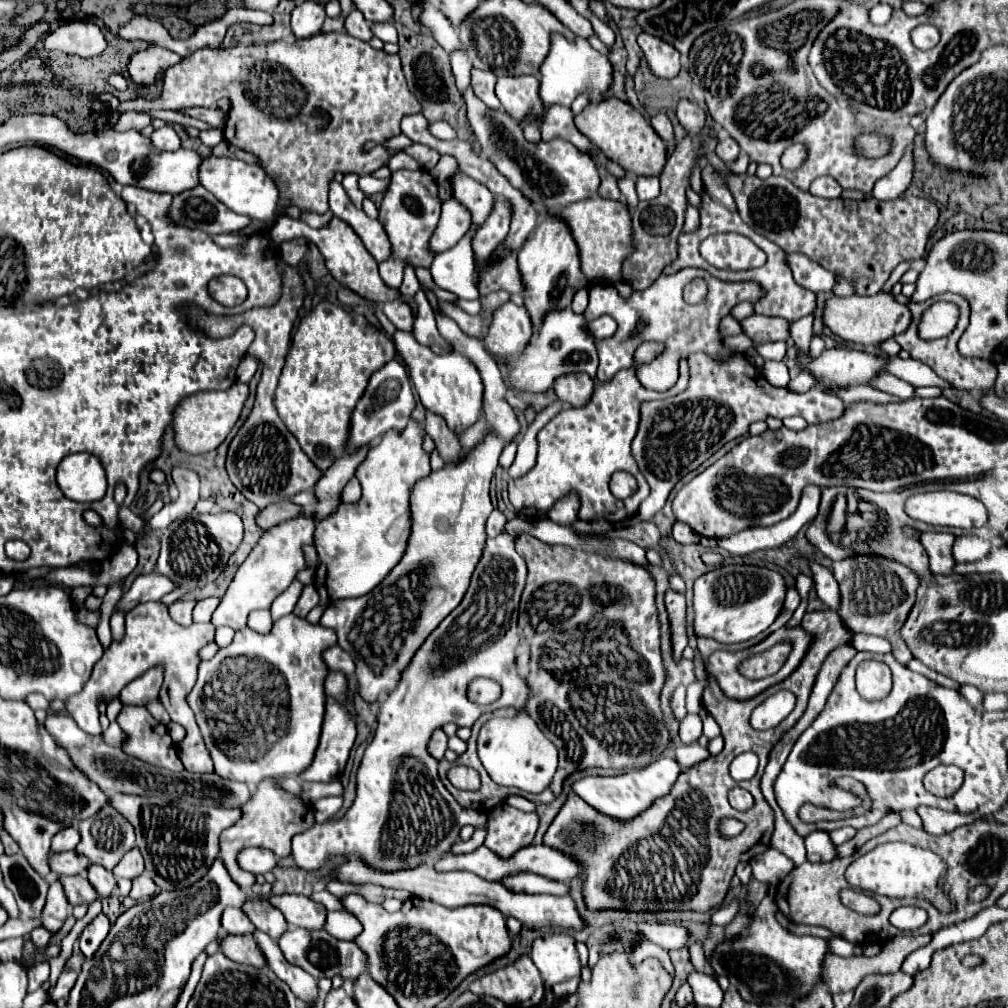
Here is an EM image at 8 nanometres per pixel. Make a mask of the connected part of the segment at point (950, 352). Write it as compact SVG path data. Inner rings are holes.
M941 294L941 296L933 296L933 298L927 300L927 302L921 302L921 304L911 302L911 304L907 304L907 306L909 306L909 310L913 312L913 322L911 322L909 330L903 332L903 334L899 334L899 336L895 336L895 340L901 344L903 350L907 350L907 352L911 354L911 358L925 362L939 378L943 378L945 382L949 382L953 388L959 388L959 390L989 390L989 388L993 388L993 384L995 384L995 380L997 380L997 368L995 368L995 364L983 362L983 360L975 360L975 358L965 358L965 356L961 356L959 350L957 350L957 340L959 340L959 336L963 334L963 330L965 330L967 324L969 324L969 304L967 304L967 300L965 300L963 296L957 296L957 294ZM937 300L945 300L945 302L957 304L957 306L959 306L959 322L957 322L955 330L953 330L949 336L937 338L937 340L923 340L923 338L919 338L919 332L917 332L919 320L921 320L923 312L925 312L931 304L935 304Z

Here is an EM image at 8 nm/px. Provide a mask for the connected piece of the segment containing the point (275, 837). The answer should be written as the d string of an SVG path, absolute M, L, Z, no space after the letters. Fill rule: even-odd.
M267 778L267 780L263 780L257 786L257 792L243 806L243 818L233 828L227 828L221 834L221 852L219 852L219 856L223 858L223 862L225 862L231 878L241 888L251 888L255 884L255 876L249 874L249 872L243 872L239 868L239 862L237 862L239 852L243 848L249 848L249 846L271 846L271 850L279 858L287 858L291 854L291 838L297 832L305 832L313 824L315 824L313 808L311 806L305 806L299 800L299 796L285 792L279 786L279 778Z

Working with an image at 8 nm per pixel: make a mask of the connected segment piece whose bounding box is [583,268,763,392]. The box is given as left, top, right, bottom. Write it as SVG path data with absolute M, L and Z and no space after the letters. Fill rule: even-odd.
M683 268L675 274L659 276L659 280L655 280L655 284L651 284L645 290L633 290L629 298L619 296L617 288L611 284L591 284L589 286L589 306L583 312L585 320L593 320L603 314L609 314L617 322L617 331L613 337L599 340L596 343L599 356L597 380L609 382L619 370L631 368L635 348L641 342L657 340L657 342L667 344L667 350L663 352L663 356L655 358L653 362L637 366L639 368L637 374L645 388L665 392L667 388L671 388L677 382L679 356L689 358L695 352L703 352L715 360L731 358L735 352L725 348L723 336L719 332L719 322L725 316L729 316L729 312L735 304L739 304L739 302L755 304L755 300L761 300L761 298L763 298L763 288L759 288L759 284L755 284L755 282L723 282L723 280L711 276L709 272L703 272L703 268ZM697 276L707 280L709 294L701 304L691 306L683 300L683 288L689 280L693 280ZM639 324L643 324L643 326L639 332L635 332L639 328Z

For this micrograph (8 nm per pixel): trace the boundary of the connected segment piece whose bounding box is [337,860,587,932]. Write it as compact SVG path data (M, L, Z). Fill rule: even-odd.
M361 860L345 862L339 868L339 878L353 878L347 882L373 882L389 888L403 888L411 892L411 896L419 896L421 900L431 900L437 904L443 904L447 908L459 908L459 906L469 906L469 904L487 904L497 910L505 918L517 918L521 924L529 928L561 928L567 932L581 932L587 928L583 918L579 916L575 902L571 896L547 896L547 894L525 894L525 892L511 892L507 890L501 880L489 882L483 880L471 872L435 872L431 866L421 864L413 870L399 870L399 872L379 872L363 864Z

